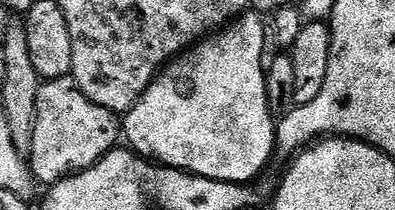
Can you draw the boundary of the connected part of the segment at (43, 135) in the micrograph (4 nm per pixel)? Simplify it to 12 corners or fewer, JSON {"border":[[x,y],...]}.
{"border":[[74,78],[40,83],[32,177],[93,167],[120,140],[120,117]]}

